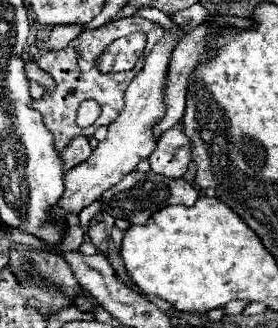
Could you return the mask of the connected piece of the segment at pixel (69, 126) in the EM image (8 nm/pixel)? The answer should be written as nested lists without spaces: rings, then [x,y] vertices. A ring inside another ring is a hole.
[[[129,16],[129,18],[121,18],[121,20],[113,20],[109,24],[103,24],[95,30],[85,30],[83,34],[79,34],[67,48],[63,50],[53,50],[53,52],[47,52],[45,56],[41,56],[37,60],[39,68],[49,72],[53,76],[53,80],[57,82],[57,88],[55,92],[47,92],[41,100],[33,100],[33,106],[35,110],[39,110],[43,114],[43,120],[45,120],[45,126],[53,132],[55,136],[55,146],[59,150],[65,148],[65,144],[73,138],[73,136],[91,136],[95,132],[97,126],[109,126],[111,120],[115,120],[119,116],[119,110],[123,108],[123,94],[129,86],[129,82],[135,78],[135,74],[143,68],[143,62],[145,62],[145,54],[151,52],[151,48],[155,46],[155,42],[159,42],[159,38],[163,36],[163,28],[155,22],[149,22],[145,18],[139,18],[139,16]],[[133,32],[141,32],[147,36],[147,46],[143,50],[143,56],[139,58],[139,62],[135,64],[133,70],[127,70],[127,72],[109,72],[109,74],[103,74],[99,68],[97,68],[97,60],[99,56],[105,52],[105,46],[109,46],[111,42],[115,42],[117,38],[121,36],[127,36],[127,34],[133,34]],[[87,98],[93,98],[101,104],[103,112],[99,116],[99,120],[95,120],[95,124],[91,128],[81,128],[77,126],[75,122],[75,114],[77,114],[77,108],[83,100]]]

